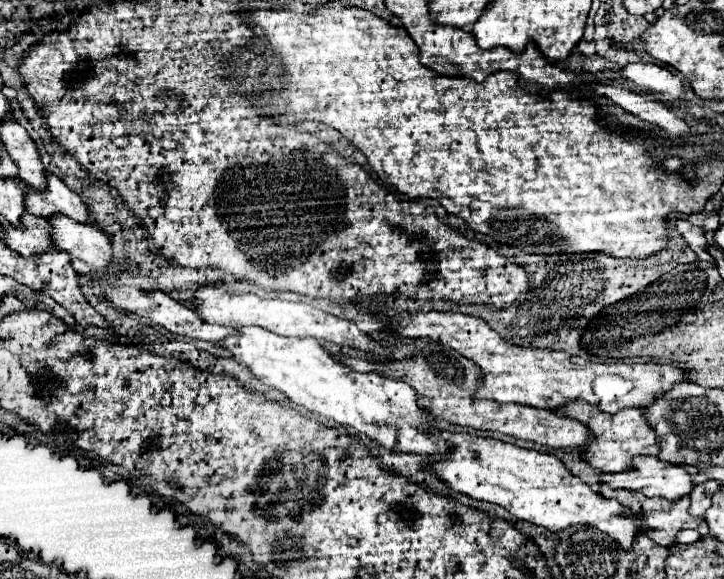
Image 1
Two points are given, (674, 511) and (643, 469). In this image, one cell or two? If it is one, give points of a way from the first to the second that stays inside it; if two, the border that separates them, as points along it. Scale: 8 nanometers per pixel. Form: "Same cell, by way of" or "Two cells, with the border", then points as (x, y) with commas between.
Two cells, with the border (601, 481), (607, 482), (615, 489), (625, 488), (635, 491), (635, 493), (642, 493), (647, 497), (662, 497), (670, 502), (689, 497)

